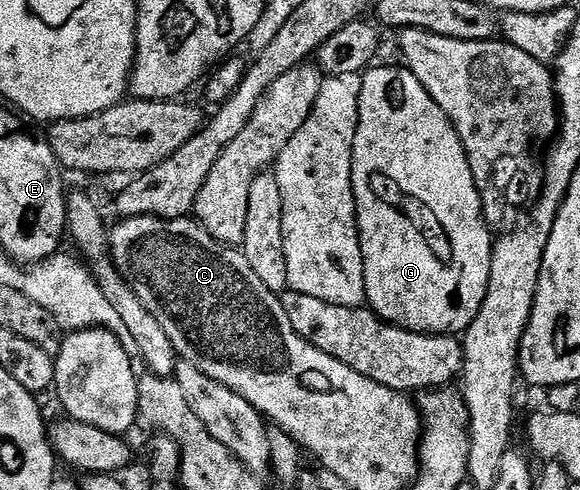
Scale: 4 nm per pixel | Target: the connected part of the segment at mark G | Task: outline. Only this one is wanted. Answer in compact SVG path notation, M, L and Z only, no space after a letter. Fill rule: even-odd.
M379 65L365 70L359 82L361 87L359 124L353 145L353 195L357 205L357 231L361 237L361 251L365 265L365 301L368 309L392 326L402 326L404 330L416 334L461 336L475 320L475 316L479 316L479 308L483 308L483 300L487 296L487 288L491 280L495 234L489 223L485 221L481 197L475 188L475 176L471 176L471 164L467 160L465 149L455 128L449 123L449 117L441 111L439 104L435 104L427 88L419 84L419 80L409 69L402 68L400 65L399 67Z

